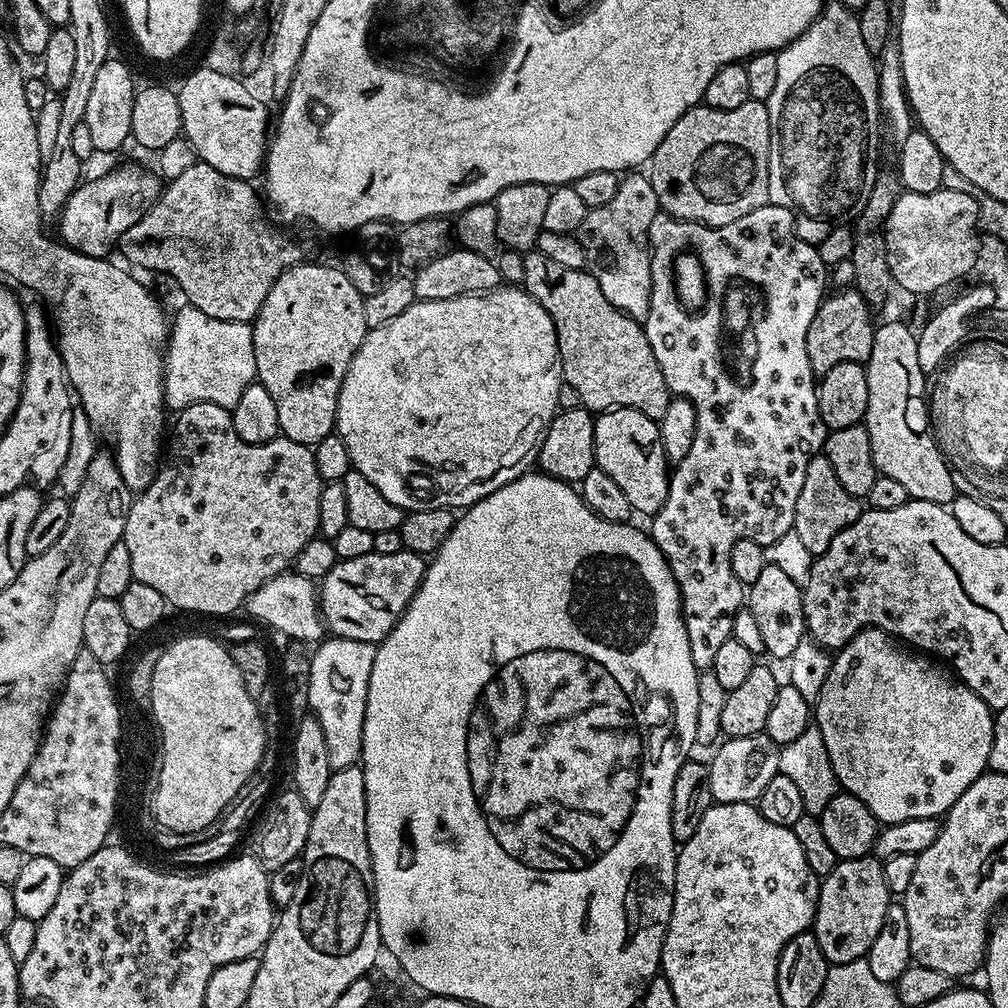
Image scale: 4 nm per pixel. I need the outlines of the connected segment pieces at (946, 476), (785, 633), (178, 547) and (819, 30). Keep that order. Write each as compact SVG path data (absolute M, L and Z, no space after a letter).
M900 320L879 325L866 367L868 405L862 423L870 434L877 473L897 480L911 499L951 505L958 495L957 477L944 459L936 437L925 425L924 428L920 425L920 416L929 415L930 404L926 399L926 384L924 388L926 374L918 366L916 332Z
M766 564L762 574L746 588L746 610L754 614L754 622L762 633L764 652L780 662L787 661L798 642L806 638L808 627L804 617L804 594L801 585L787 576L778 566Z
M198 402L179 409L176 420L176 433L172 436L172 449L167 449L166 459L161 463L156 477L150 482L150 486L143 489L133 499L130 506L130 514L126 514L126 526L122 543L126 550L130 550L130 570L132 579L138 582L146 582L146 586L154 586L158 594L167 600L173 609L181 608L184 612L201 612L202 617L216 612L224 612L228 617L243 609L248 602L248 596L262 586L262 582L270 582L278 574L289 571L295 565L298 554L302 554L302 548L311 540L317 539L320 531L318 522L318 502L322 499L322 490L326 481L320 476L316 453L311 447L302 442L287 440L283 434L265 444L251 444L242 442L238 438L238 430L234 430L231 411L214 402Z
M842 2L825 3L820 17L801 34L792 44L781 48L776 53L778 62L778 79L774 82L774 94L766 102L770 114L770 146L768 147L768 203L777 204L792 212L792 218L796 221L796 233L806 242L819 245L836 227L851 225L866 206L870 198L871 188L876 182L878 168L876 168L876 148L880 144L880 130L882 134L882 111L879 104L879 78L877 76L877 61L862 42L862 30L860 29L860 17L853 9L848 8Z

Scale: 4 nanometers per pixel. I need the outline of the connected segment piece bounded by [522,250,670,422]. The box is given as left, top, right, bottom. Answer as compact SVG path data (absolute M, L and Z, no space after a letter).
M535 250L523 253L523 258L526 274L522 287L550 314L558 338L564 383L578 393L581 405L593 414L607 412L609 408L633 408L659 422L662 414L666 414L670 393L662 370L658 370L654 350L650 350L643 323L610 306L606 294L602 294L602 286L598 286L591 272L584 268L561 266Z

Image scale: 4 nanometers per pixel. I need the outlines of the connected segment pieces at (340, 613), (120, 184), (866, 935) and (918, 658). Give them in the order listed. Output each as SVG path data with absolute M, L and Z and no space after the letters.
M401 550L394 554L371 552L362 558L337 560L318 588L320 614L332 636L377 645L394 630L408 609L424 577L426 560L421 553Z
M124 164L121 168L116 168L113 172L108 172L105 176L100 176L97 180L85 179L79 183L70 194L69 200L58 213L60 220L59 239L67 244L75 252L81 252L87 256L107 257L108 251L117 247L118 241L124 232L130 230L138 222L156 199L160 197L162 191L162 180L159 180L152 172L147 172L144 168L139 168L136 164Z
M869 854L853 860L842 860L836 863L834 870L820 882L820 897L816 907L814 931L818 938L818 946L822 946L822 954L829 965L845 964L867 957L870 946L874 946L874 938L878 930L882 930L882 918L886 918L886 910L890 903L890 893L884 877L884 865L875 856Z
M863 628L854 638L850 638L846 647L832 656L830 674L826 674L822 694L814 701L814 726L822 734L822 742L826 742L826 754L830 754L830 766L834 766L837 785L862 801L881 825L910 822L910 818L940 818L948 813L954 802L958 802L958 798L962 798L966 789L988 768L993 717L993 709L988 708L986 702L982 702L982 698L978 698L978 694L974 694L974 690L964 685L943 663L919 651L909 650L881 628Z

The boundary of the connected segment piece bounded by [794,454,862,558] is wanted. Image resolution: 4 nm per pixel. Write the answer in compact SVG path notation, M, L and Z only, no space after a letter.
M822 454L810 458L802 490L798 493L798 506L794 510L794 531L813 558L821 556L835 536L857 520L862 511L860 504L861 501L846 491L842 482L838 482L838 474L834 474L830 458Z

